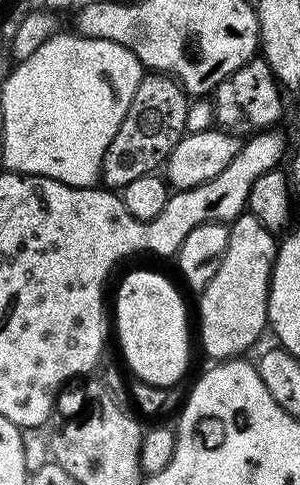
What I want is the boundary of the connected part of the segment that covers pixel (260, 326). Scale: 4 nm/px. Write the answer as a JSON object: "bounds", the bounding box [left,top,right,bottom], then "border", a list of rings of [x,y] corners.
{"bounds":[199,215,277,361],"border":[[[239,215],[227,224],[226,253],[218,273],[199,292],[200,343],[212,361],[243,356],[268,327],[268,290],[276,260],[277,236],[258,217]]]}

